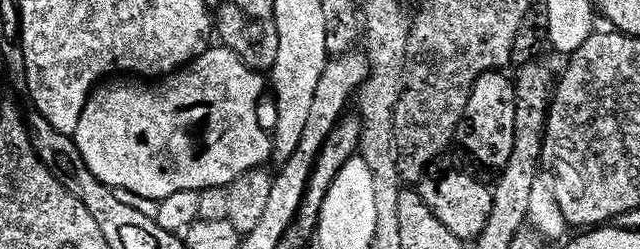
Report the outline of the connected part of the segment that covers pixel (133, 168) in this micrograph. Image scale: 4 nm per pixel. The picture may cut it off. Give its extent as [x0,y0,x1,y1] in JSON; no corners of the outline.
[76,45,273,200]

